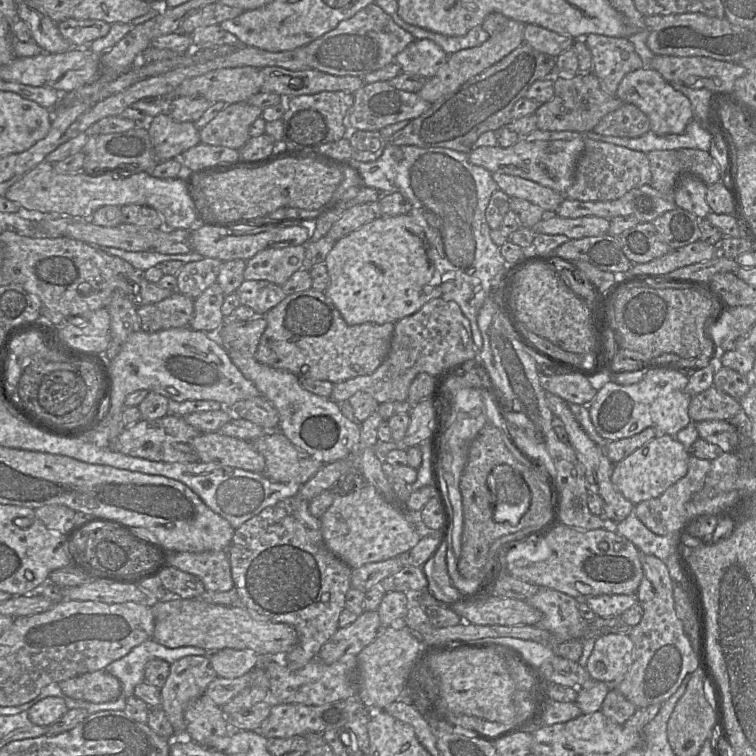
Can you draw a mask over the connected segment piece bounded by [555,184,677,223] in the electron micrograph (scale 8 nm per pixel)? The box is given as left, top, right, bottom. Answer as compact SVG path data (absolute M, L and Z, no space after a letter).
M650 184L634 188L612 201L580 201L565 198L555 214L564 218L597 216L612 220L617 216L634 216L639 223L653 222L663 213L677 207Z

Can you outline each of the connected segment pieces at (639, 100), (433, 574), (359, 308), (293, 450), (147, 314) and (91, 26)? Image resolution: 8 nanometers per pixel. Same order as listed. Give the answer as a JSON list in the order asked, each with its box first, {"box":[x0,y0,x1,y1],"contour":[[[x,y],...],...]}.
[{"box":[616,67,694,135],"contour":[[[650,67],[626,74],[617,88],[616,96],[623,103],[633,104],[645,113],[650,120],[651,130],[658,135],[682,134],[694,118],[690,100]]]},{"box":[422,544,459,605],"contour":[[[442,544],[422,567],[422,570],[428,581],[426,592],[440,603],[452,605],[457,602],[459,591],[449,576],[446,554],[447,544]]]},{"box":[324,214,442,326],"contour":[[[410,214],[391,217],[377,217],[359,229],[349,233],[334,243],[333,248],[326,256],[324,264],[329,274],[329,286],[324,292],[327,297],[332,300],[345,322],[351,326],[364,323],[375,323],[380,325],[388,322],[396,323],[400,319],[419,311],[429,301],[442,296],[441,285],[434,284],[434,266],[430,259],[429,244],[424,230],[421,226],[415,223]]]},{"box":[248,430,325,482],"contour":[[[279,430],[248,441],[265,458],[263,475],[279,482],[308,482],[325,464],[296,447]]]},{"box":[138,292,194,333],"contour":[[[178,292],[161,302],[138,307],[140,329],[153,333],[187,327],[194,315],[194,300]]]},{"box":[57,17,111,47],"contour":[[[70,17],[58,22],[57,26],[64,39],[73,47],[86,47],[94,40],[106,36],[111,24],[102,20]]]}]

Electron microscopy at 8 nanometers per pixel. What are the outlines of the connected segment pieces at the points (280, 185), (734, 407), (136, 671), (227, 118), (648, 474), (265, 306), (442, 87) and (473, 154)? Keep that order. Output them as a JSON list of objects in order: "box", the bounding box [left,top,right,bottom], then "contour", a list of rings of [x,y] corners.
[{"box":[193,156,343,222],"contour":[[[287,156],[262,167],[242,167],[194,178],[193,203],[202,220],[239,222],[262,218],[281,207],[318,210],[332,198],[343,180],[342,169],[310,157]]]},{"box":[688,386,740,423],"contour":[[[714,386],[692,397],[688,414],[694,423],[705,420],[740,419],[739,400],[718,391]]]},{"box":[8,639,209,714],"contour":[[[148,639],[144,642],[142,642],[141,644],[139,644],[138,646],[134,647],[127,655],[123,656],[122,658],[120,658],[118,660],[111,662],[110,664],[108,664],[105,667],[104,670],[107,673],[116,677],[120,681],[121,693],[120,693],[120,696],[116,700],[110,701],[110,702],[103,702],[103,703],[92,703],[92,702],[87,702],[87,701],[83,701],[83,700],[75,700],[73,698],[66,696],[62,692],[62,690],[59,686],[59,683],[52,682],[52,683],[48,684],[47,686],[45,686],[41,690],[39,695],[36,698],[34,698],[33,700],[31,700],[25,704],[19,705],[19,706],[8,707],[8,709],[17,708],[18,711],[21,711],[24,709],[31,708],[35,703],[42,700],[43,696],[46,693],[50,693],[50,694],[55,694],[56,697],[60,697],[60,698],[64,699],[68,709],[81,708],[81,709],[86,710],[89,714],[93,714],[93,713],[105,711],[105,710],[123,711],[126,707],[126,699],[128,697],[134,695],[134,688],[136,687],[136,685],[145,681],[144,680],[144,671],[145,671],[145,666],[148,661],[150,661],[152,659],[162,659],[162,660],[168,662],[169,664],[172,664],[175,661],[177,661],[183,657],[186,657],[186,656],[206,656],[208,658],[209,654],[204,649],[197,648],[197,647],[190,647],[189,646],[189,647],[179,647],[179,648],[173,648],[173,649],[167,648],[167,647],[157,643],[153,639]]]},{"box":[200,101,263,150],"contour":[[[245,101],[228,104],[200,130],[200,141],[208,145],[241,150],[250,138],[251,124],[262,112],[263,109]]]},{"box":[611,434,689,505],"contour":[[[658,434],[654,439],[614,464],[611,481],[616,489],[634,505],[659,497],[688,471],[689,452],[676,437]]]},{"box":[236,280,286,316],"contour":[[[245,280],[236,294],[241,305],[251,308],[257,316],[265,316],[286,297],[281,286],[266,280]]]},{"box":[418,19,525,104],"contour":[[[511,19],[504,30],[496,35],[491,35],[482,45],[463,49],[449,55],[446,64],[433,77],[427,79],[418,95],[423,100],[433,104],[445,95],[455,91],[461,85],[484,72],[520,47],[525,42],[525,27],[525,23]]]},{"box":[468,137,584,194],"contour":[[[584,137],[538,141],[520,138],[517,143],[507,148],[499,145],[474,147],[468,153],[468,159],[472,164],[485,168],[491,174],[498,172],[519,176],[563,194],[575,180],[577,163],[584,149]]]}]

